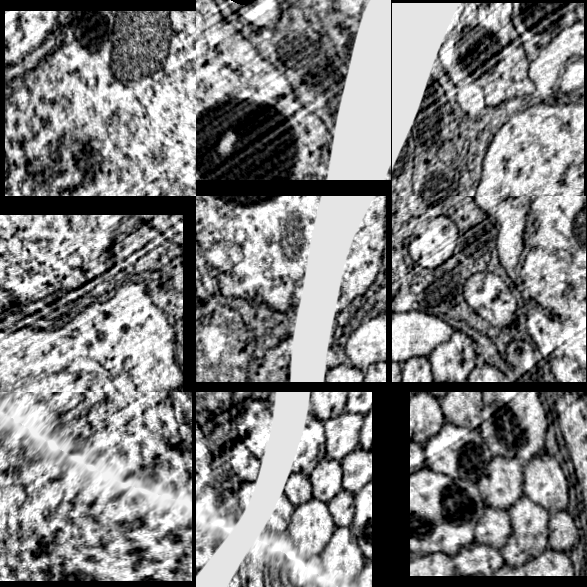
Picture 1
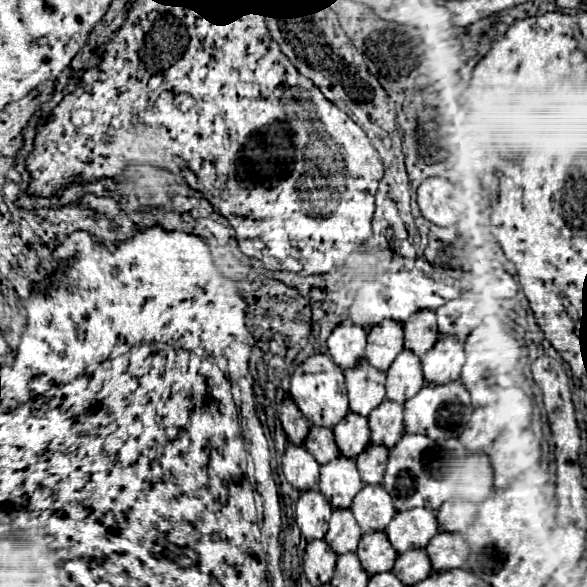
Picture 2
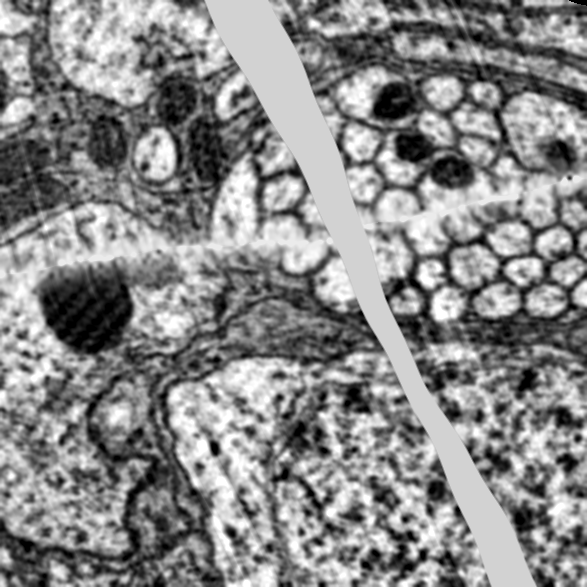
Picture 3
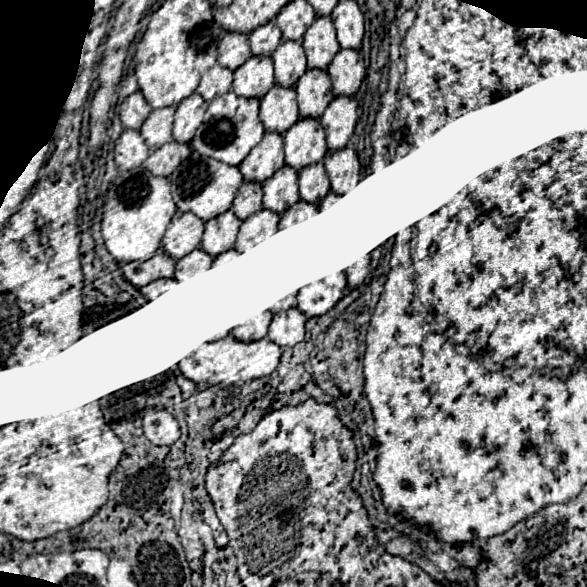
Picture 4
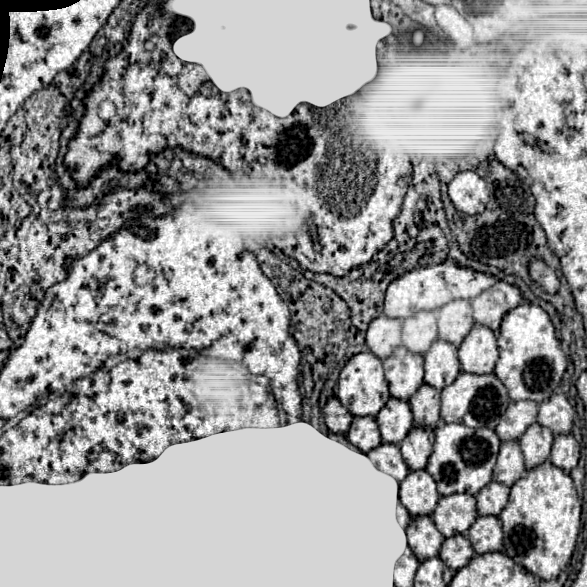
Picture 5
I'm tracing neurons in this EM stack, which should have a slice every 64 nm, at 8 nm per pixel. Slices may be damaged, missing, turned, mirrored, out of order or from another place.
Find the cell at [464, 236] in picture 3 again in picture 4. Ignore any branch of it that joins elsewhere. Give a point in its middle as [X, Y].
[260, 163]

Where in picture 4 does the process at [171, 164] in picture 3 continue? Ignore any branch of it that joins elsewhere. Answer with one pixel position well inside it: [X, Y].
[161, 428]

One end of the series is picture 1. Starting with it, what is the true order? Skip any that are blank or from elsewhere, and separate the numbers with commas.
1, 3, 2, 5, 4

